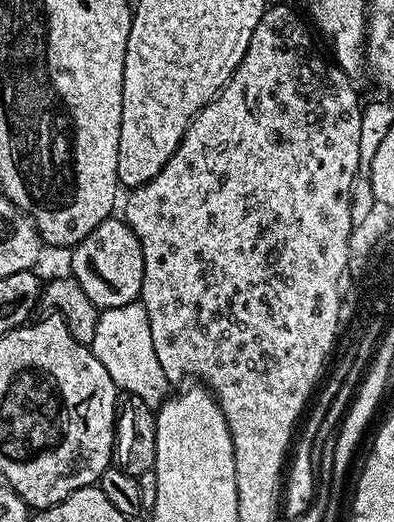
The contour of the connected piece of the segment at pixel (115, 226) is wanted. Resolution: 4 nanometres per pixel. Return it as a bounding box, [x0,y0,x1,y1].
[71,218,142,309]

